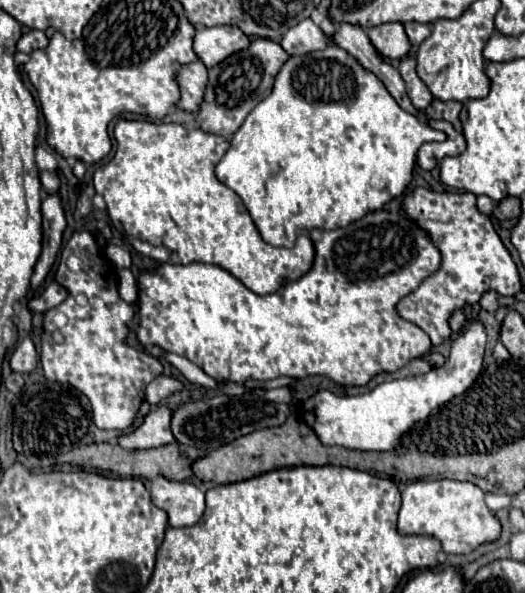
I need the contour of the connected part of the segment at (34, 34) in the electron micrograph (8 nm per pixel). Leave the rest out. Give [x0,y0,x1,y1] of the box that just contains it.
[17,31,49,53]

